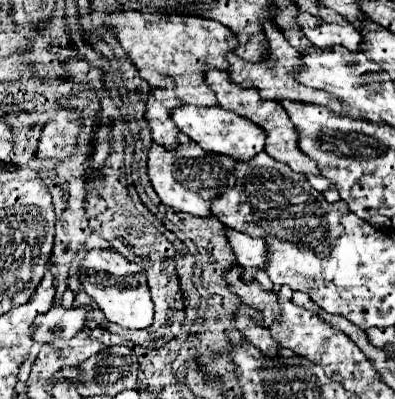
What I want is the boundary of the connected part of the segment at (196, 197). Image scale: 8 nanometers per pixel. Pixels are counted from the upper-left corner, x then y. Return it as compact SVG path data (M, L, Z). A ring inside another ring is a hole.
M179 133L179 149L167 151L161 145L151 143L149 149L149 161L147 161L147 173L151 179L151 185L155 193L161 197L161 201L175 209L197 217L209 217L211 215L211 201L223 193L229 185L233 185L233 173L235 173L235 161L231 157L223 157L217 153L207 153L195 145L185 133Z

